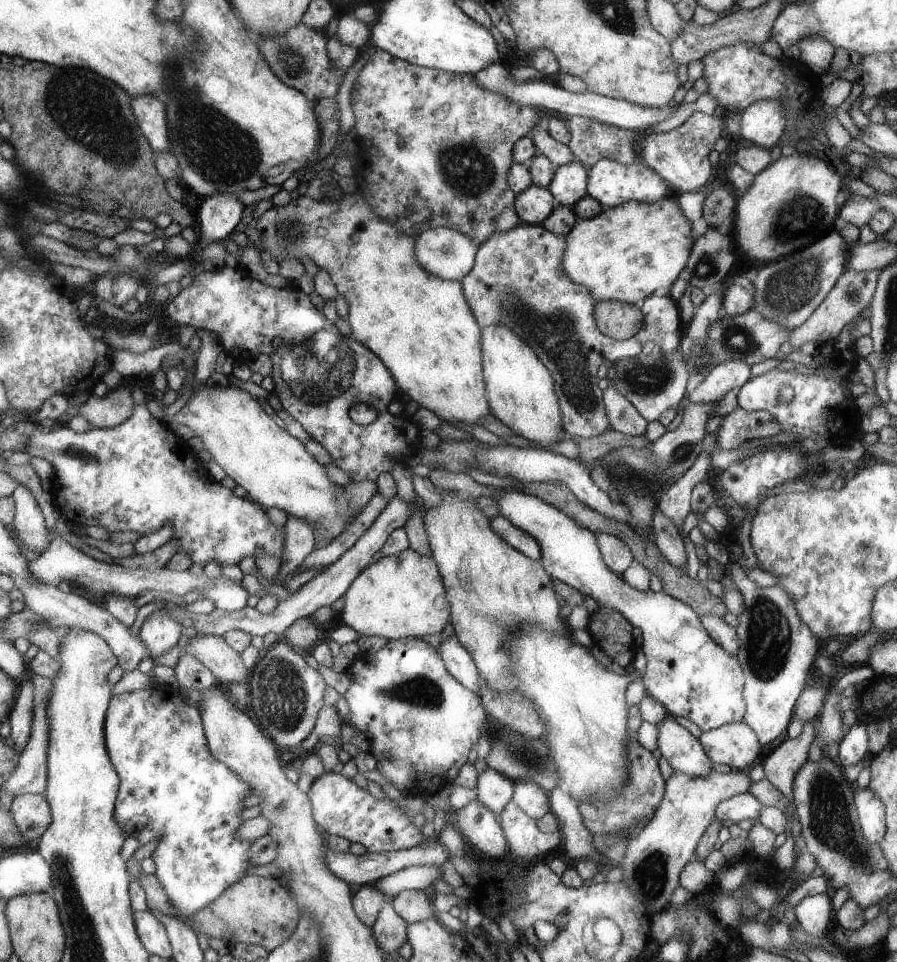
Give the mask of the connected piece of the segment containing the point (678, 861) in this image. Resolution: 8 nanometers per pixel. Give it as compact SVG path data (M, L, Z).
M712 770L712 774L704 778L692 778L674 771L665 781L665 798L647 827L636 838L628 839L624 860L619 865L623 870L622 882L630 886L650 916L670 906L670 898L680 886L680 872L696 858L698 844L713 823L718 804L734 794L744 794L750 780L742 771L721 774Z

